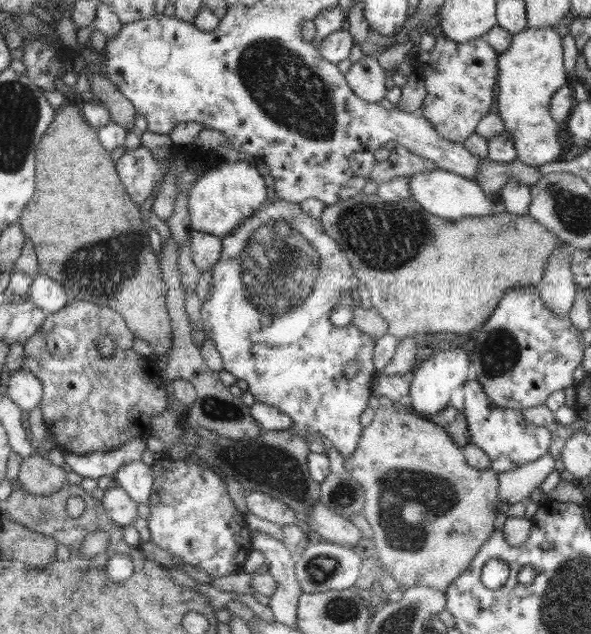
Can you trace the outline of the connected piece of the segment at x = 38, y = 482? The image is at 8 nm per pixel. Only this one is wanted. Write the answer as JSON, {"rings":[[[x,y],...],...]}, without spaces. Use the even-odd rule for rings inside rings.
{"rings":[[[38,451],[31,457],[22,458],[18,480],[23,488],[35,495],[51,495],[59,491],[67,481],[67,472],[55,465]]]}

